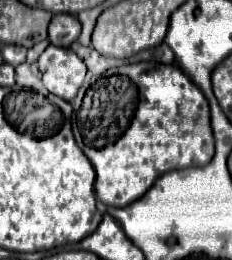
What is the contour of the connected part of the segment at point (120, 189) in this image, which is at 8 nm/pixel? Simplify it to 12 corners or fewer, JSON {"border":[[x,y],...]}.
{"border":[[175,65],[87,81],[75,141],[109,207],[215,155]]}

